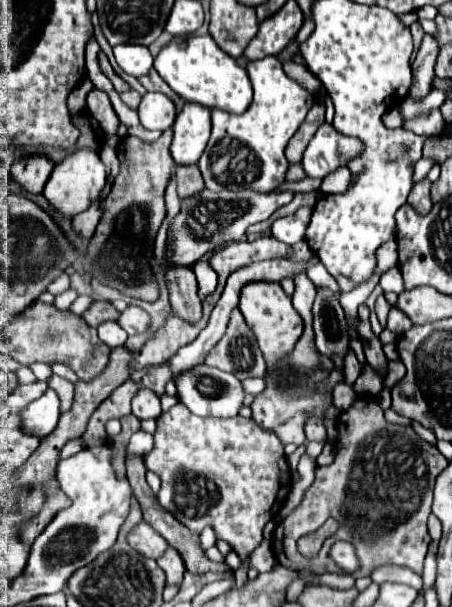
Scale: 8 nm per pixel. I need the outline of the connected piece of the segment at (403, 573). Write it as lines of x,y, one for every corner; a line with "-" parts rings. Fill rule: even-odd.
379,566
373,570
371,574
371,580
375,584
383,584
383,582
401,582
401,584
407,584
407,586
413,586
415,590
421,590
423,588
423,580
419,574
407,570
407,568
401,568
401,566

